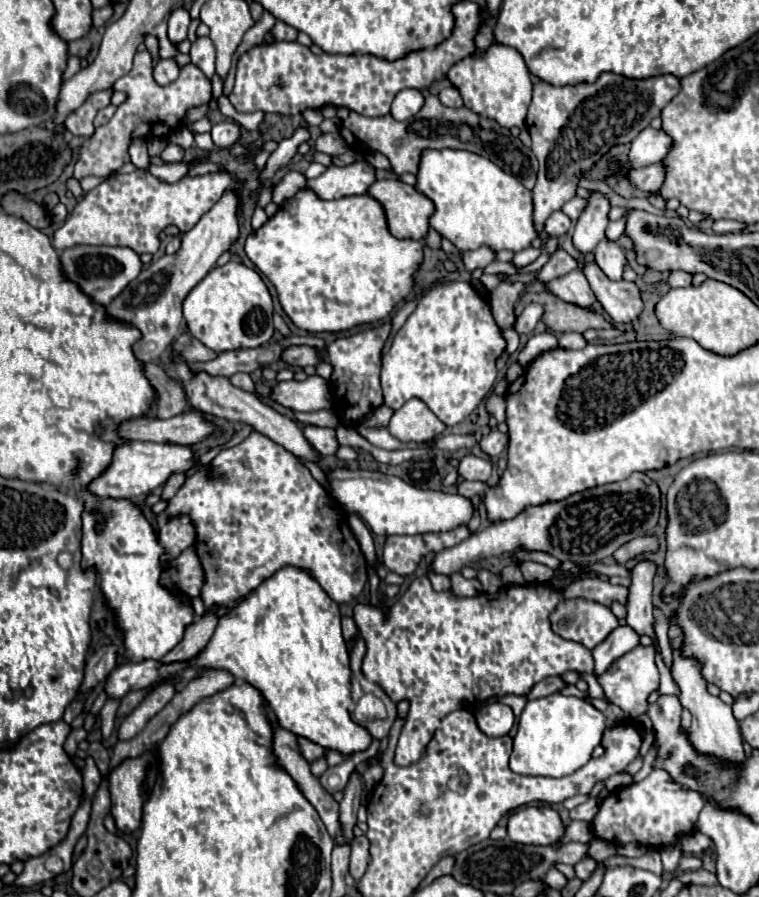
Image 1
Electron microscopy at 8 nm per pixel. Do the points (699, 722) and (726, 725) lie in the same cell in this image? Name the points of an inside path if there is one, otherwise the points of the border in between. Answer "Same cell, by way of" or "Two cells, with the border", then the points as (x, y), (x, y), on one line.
Same cell, by way of (712, 722)

